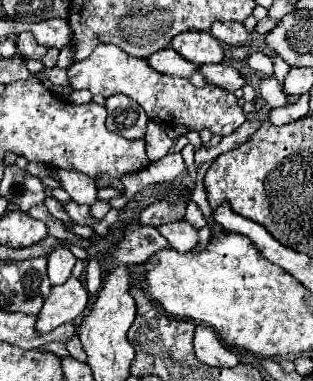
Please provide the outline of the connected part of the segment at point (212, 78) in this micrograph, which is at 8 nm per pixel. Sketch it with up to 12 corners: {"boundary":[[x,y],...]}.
{"boundary":[[201,65],[207,85],[231,93],[247,83],[235,67]]}

